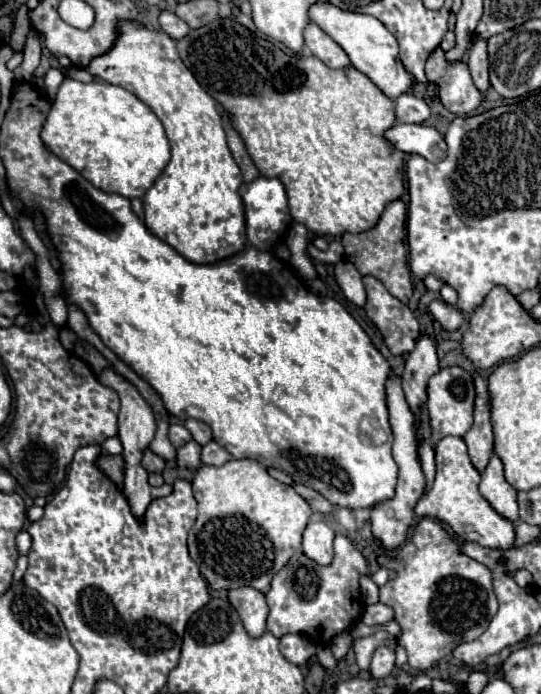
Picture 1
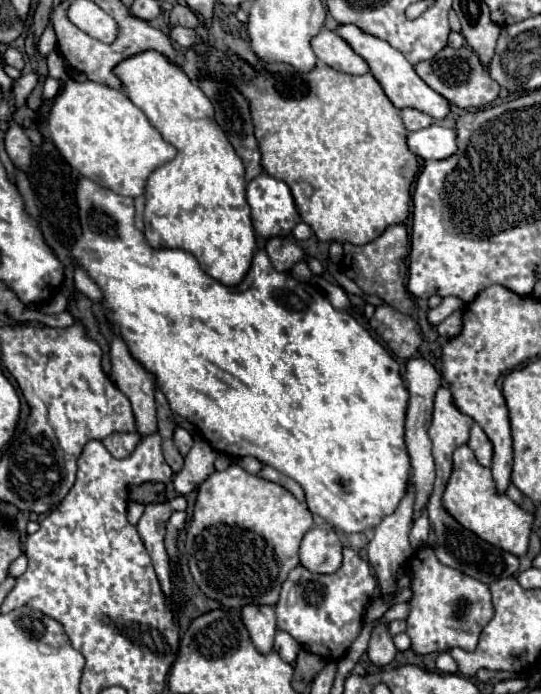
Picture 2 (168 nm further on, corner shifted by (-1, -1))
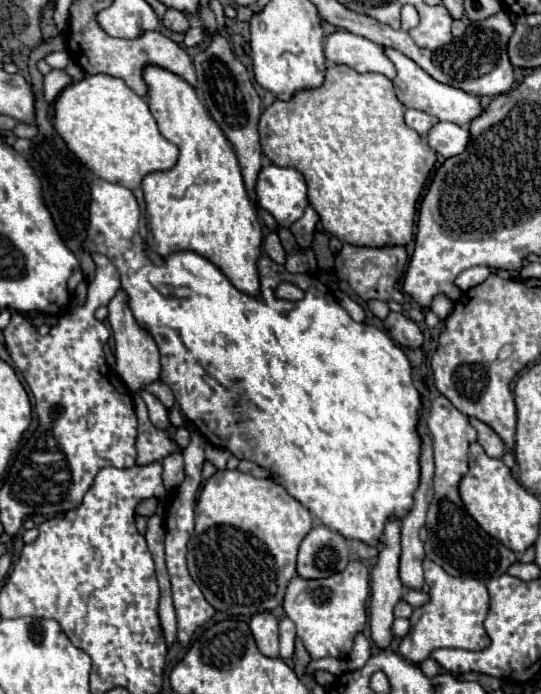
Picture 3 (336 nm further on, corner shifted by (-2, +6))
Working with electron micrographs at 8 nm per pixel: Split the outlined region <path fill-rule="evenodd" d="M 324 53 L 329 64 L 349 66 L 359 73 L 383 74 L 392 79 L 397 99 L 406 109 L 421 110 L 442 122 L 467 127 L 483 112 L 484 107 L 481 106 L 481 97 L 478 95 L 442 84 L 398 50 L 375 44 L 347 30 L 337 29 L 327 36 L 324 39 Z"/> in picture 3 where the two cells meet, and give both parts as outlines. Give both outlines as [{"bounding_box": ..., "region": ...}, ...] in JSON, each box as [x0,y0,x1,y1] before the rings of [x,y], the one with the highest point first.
[{"bounding_box":[324,29,396,79],"region":[[[337,29],[327,36],[324,53],[329,64],[349,66],[359,73],[383,74],[389,79],[396,75],[395,65],[385,54],[384,46],[347,30]]]},{"bounding_box":[384,47,484,127],"region":[[[384,47],[384,50],[395,65],[396,75],[392,78],[393,86],[397,99],[406,106],[406,109],[421,110],[442,122],[452,122],[452,124],[467,127],[470,127],[471,122],[482,114],[484,107],[481,106],[481,97],[478,95],[442,84],[417,66],[411,58],[407,58],[405,54],[394,48]]]}]

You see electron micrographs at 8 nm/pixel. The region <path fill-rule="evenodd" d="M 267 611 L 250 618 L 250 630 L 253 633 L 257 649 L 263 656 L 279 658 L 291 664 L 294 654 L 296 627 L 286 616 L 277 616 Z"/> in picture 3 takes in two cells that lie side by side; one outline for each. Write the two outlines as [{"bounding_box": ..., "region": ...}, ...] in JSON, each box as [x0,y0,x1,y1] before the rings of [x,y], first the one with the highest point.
[{"bounding_box":[250,611,280,658],"region":[[[267,611],[250,618],[250,630],[253,633],[257,649],[268,658],[280,657],[280,641],[278,632],[279,616],[275,612]]]},{"bounding_box":[278,616,296,664],"region":[[[281,616],[278,621],[278,632],[280,641],[280,657],[286,663],[291,664],[294,654],[294,641],[296,638],[296,627],[289,617]]]}]

